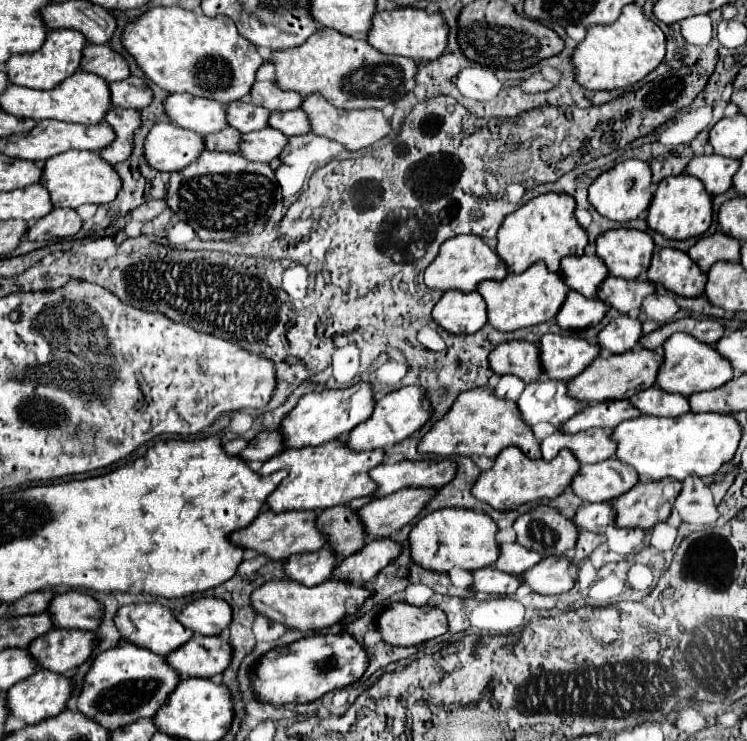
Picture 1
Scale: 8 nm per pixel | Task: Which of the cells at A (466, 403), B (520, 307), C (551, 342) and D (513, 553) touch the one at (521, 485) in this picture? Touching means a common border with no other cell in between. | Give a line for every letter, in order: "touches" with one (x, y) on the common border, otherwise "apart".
A: touches (520, 449)
B: apart
C: apart
D: apart

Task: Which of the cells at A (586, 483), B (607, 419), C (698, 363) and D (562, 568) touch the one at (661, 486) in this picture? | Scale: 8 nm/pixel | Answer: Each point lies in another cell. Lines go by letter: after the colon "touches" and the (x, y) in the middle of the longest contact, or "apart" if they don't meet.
A: touches (625, 491)
B: apart
C: apart
D: apart

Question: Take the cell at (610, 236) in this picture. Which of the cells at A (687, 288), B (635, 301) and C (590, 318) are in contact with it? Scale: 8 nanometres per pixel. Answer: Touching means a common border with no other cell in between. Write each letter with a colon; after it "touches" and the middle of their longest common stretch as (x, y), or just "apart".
A: touches (651, 260)
B: touches (622, 277)
C: apart

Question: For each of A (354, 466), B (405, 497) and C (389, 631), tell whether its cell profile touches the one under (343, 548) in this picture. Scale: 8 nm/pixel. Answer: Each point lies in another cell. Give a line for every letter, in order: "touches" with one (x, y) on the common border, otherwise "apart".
A: touches (333, 506)
B: touches (363, 524)
C: apart

